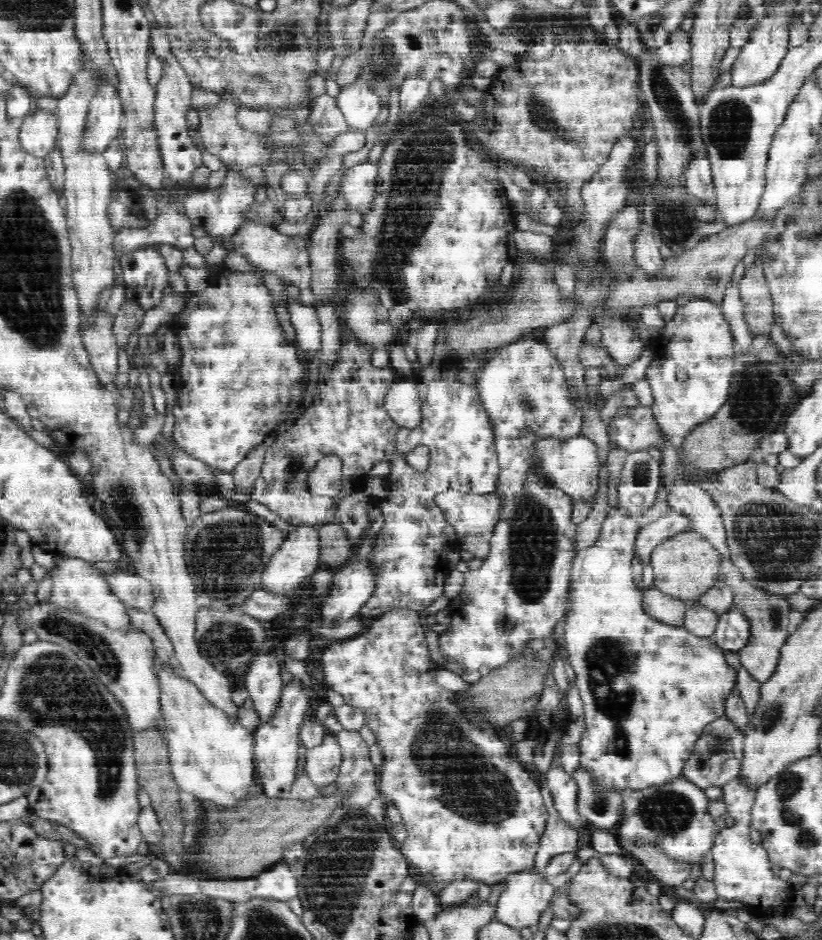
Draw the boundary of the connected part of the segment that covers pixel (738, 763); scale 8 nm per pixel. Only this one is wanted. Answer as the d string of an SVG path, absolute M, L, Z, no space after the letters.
M725 716L708 724L693 746L690 758L684 764L684 777L700 788L724 786L741 773L745 735L740 734Z

